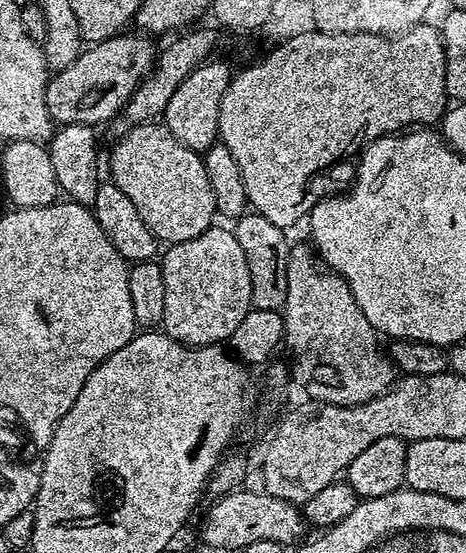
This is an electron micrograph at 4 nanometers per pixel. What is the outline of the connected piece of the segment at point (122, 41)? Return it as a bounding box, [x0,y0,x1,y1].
[46,32,156,127]

